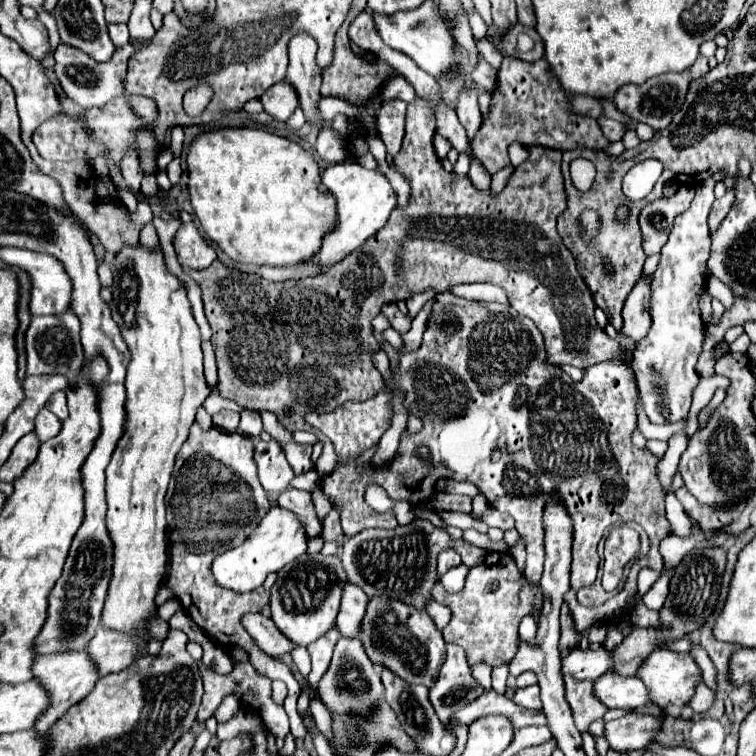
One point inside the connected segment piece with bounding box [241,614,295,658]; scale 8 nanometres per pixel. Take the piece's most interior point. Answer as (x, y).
(260, 628)

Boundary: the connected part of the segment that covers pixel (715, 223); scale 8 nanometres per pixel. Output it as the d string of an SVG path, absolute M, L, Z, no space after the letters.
M729 186L727 194L713 202L713 208L711 208L711 214L709 214L709 230L711 232L715 232L719 228L719 224L721 224L721 220L725 220L725 216L729 214L729 208L733 206L733 200L735 200L735 192Z

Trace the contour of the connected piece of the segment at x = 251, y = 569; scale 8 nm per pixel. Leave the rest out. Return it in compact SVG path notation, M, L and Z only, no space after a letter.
M275 506L265 514L259 528L253 530L253 534L241 546L227 550L213 560L211 572L215 576L217 586L229 588L233 592L251 592L265 582L267 574L279 572L285 564L301 556L305 550L307 550L307 534L297 516L289 510Z

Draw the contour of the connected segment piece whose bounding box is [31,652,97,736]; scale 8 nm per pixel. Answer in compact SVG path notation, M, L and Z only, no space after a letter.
M61 652L61 654L49 654L49 656L37 656L33 660L33 678L49 692L49 708L37 718L37 724L33 724L35 736L45 734L73 704L83 700L97 682L97 672L93 668L93 662L89 660L87 652Z

